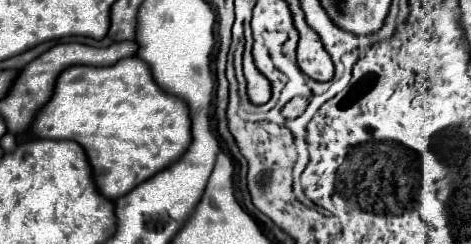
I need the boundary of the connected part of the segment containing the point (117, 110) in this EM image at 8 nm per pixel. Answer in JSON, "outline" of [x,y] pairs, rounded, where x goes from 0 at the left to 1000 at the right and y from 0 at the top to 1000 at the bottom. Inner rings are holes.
{"outline":[[[257,242],[236,275],[159,266],[142,275],[142,291],[130,291],[104,422],[83,447],[62,520],[62,545],[79,570],[146,570],[168,586],[197,693],[206,783],[227,816],[248,816],[372,668],[406,594],[401,529],[401,439],[384,406],[355,389],[333,357],[316,266],[299,242]]]}

